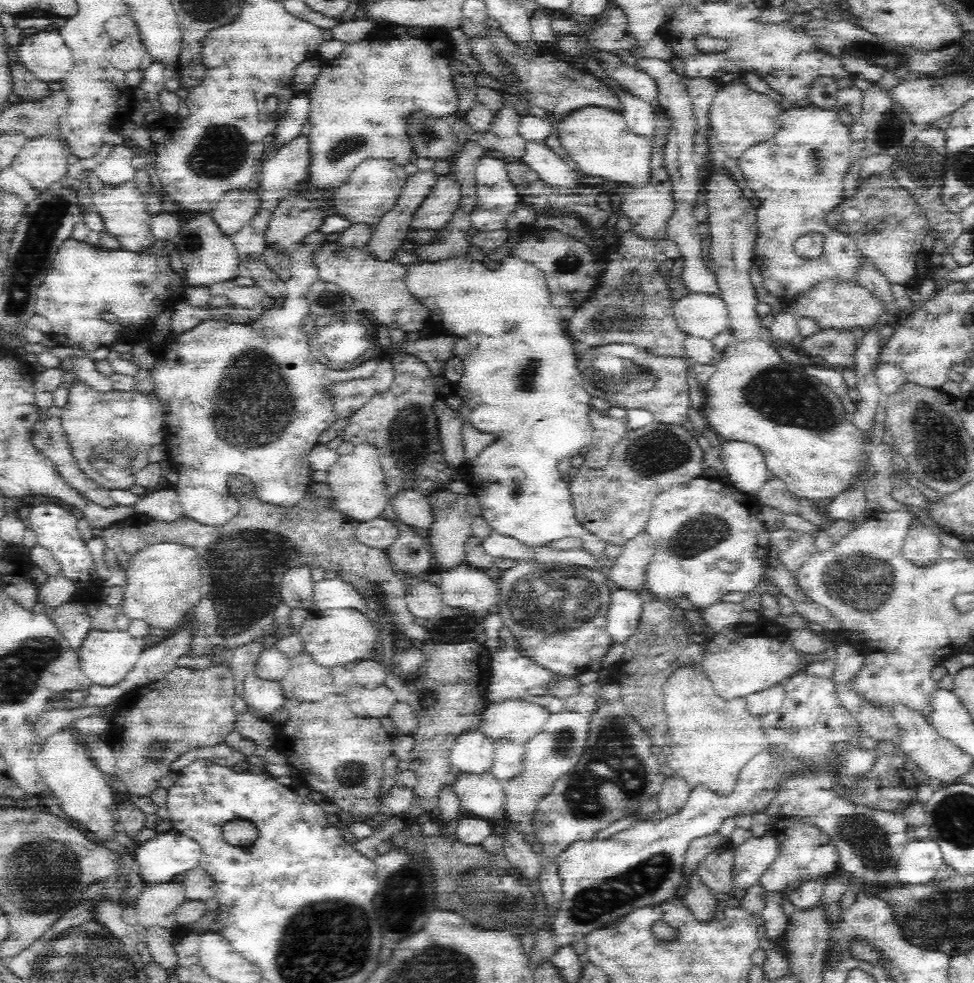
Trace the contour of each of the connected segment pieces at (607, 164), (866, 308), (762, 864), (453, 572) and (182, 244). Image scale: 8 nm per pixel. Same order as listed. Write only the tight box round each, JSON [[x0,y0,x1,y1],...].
[[557,105,652,186],[793,281,884,329],[733,830,780,902],[440,566,498,612],[172,213,241,290]]

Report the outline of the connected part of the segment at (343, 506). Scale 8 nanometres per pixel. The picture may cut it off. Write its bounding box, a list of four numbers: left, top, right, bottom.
[320,444,388,523]

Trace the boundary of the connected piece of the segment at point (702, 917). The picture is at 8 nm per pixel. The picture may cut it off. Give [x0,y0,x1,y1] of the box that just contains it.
[684,876,722,924]

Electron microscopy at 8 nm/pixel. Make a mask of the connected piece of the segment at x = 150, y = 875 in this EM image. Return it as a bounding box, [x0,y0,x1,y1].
[134,830,200,883]

